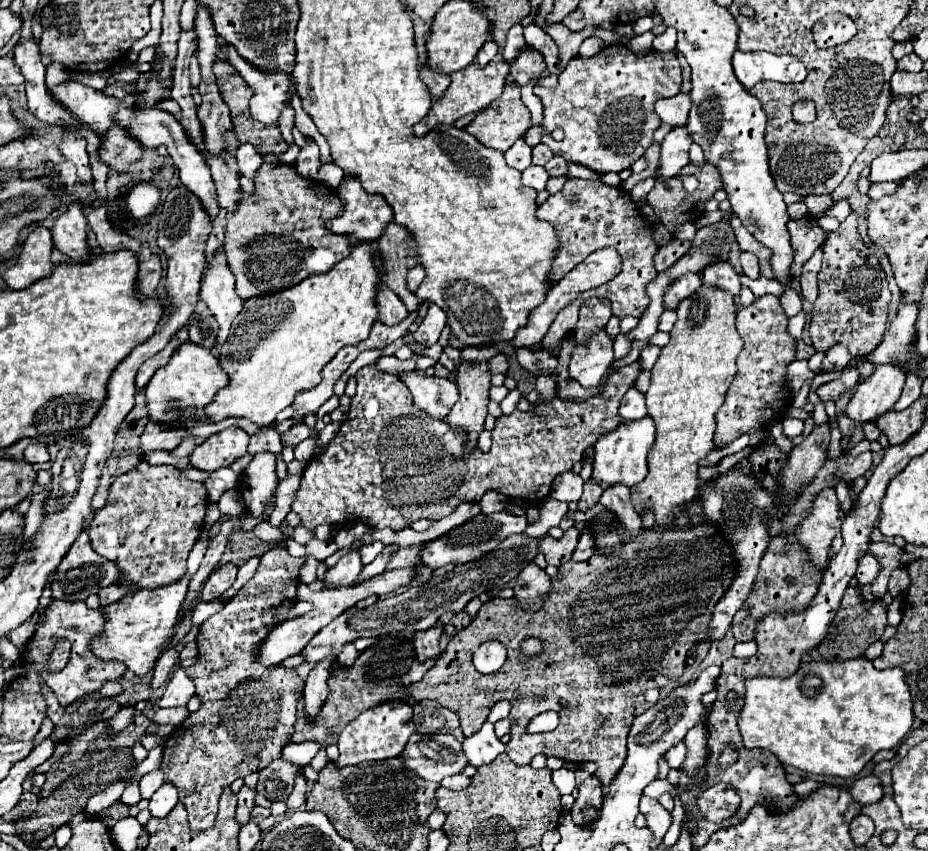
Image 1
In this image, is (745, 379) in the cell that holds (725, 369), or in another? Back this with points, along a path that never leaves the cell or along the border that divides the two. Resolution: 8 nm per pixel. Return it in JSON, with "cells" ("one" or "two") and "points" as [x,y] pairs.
{"cells":"two","points":[[716,426],[715,413],[724,403],[727,391],[737,374],[736,362],[744,347],[743,338],[739,335],[736,328],[737,316]]}

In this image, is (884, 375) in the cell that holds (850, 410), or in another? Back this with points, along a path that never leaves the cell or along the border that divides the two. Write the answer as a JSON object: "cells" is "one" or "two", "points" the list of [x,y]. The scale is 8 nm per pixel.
{"cells":"one","points":[[871,395]]}

